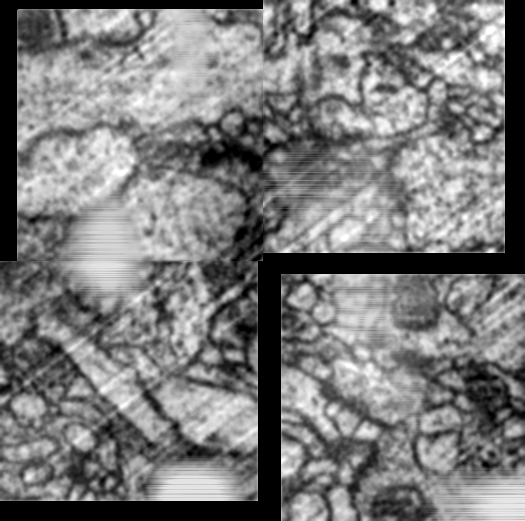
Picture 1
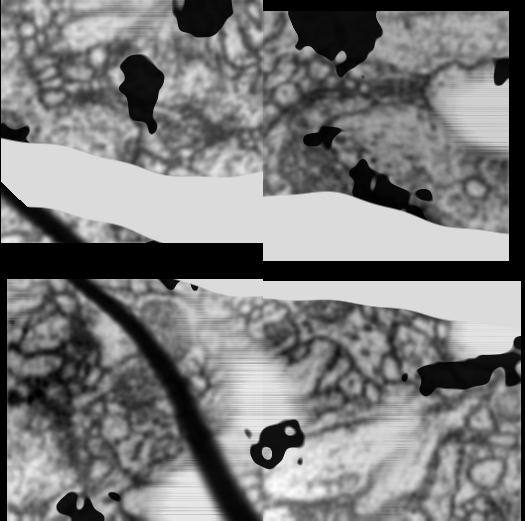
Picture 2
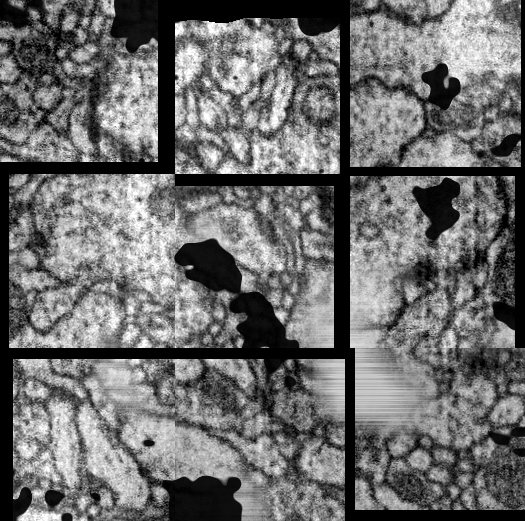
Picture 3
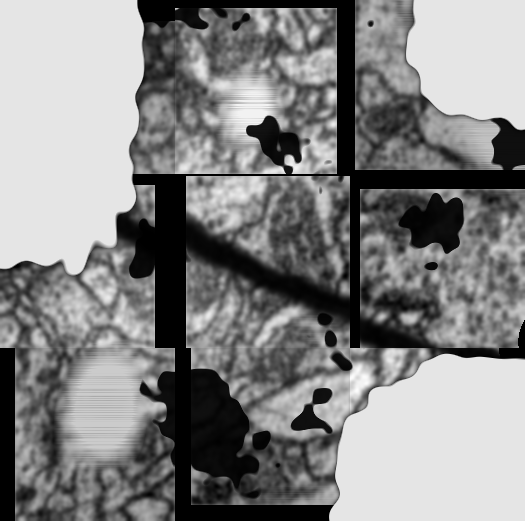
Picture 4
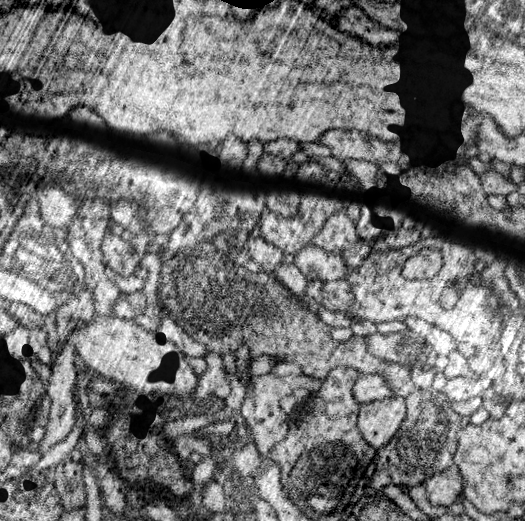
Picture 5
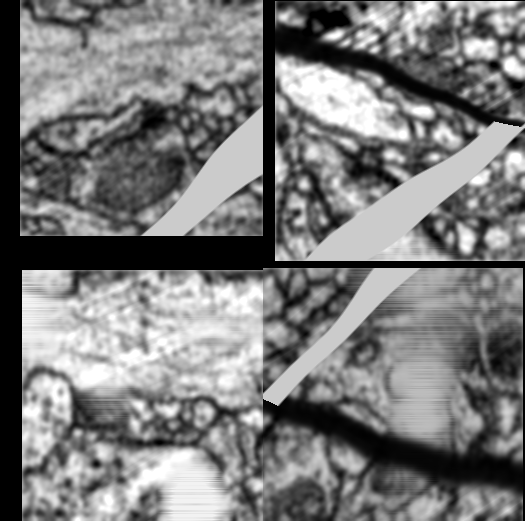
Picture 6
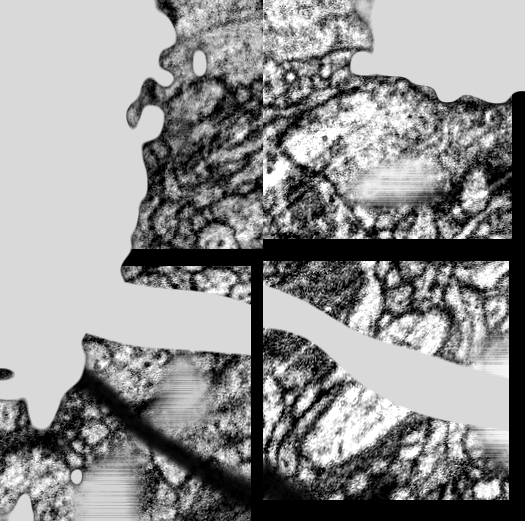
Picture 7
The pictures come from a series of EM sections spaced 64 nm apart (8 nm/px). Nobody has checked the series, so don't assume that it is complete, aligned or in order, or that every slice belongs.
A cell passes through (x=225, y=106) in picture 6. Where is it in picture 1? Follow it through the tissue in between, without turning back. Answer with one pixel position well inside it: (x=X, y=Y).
(x=454, y=67)

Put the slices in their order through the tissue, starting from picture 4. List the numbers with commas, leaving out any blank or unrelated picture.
4, 3, 2, 1, 7, 5, 6

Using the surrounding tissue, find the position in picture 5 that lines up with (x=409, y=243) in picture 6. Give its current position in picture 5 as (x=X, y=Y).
(x=160, y=464)

